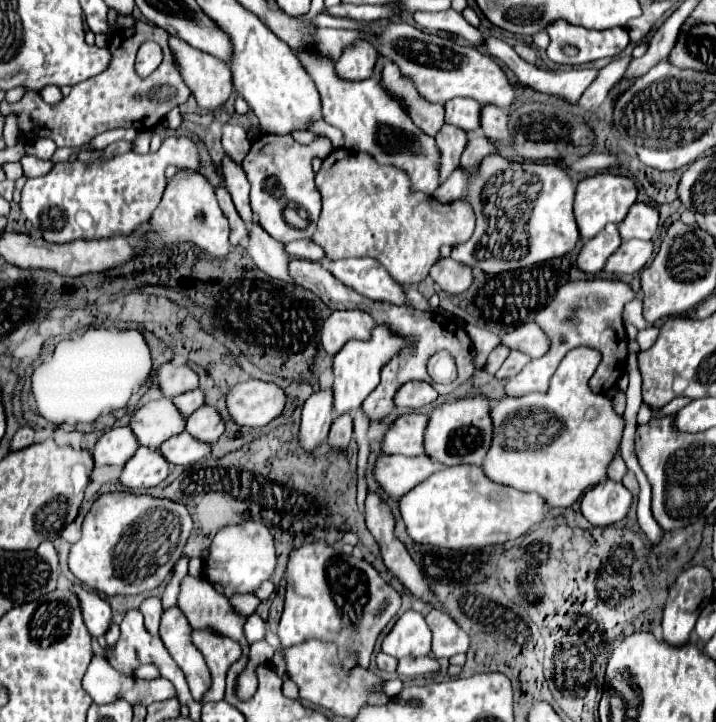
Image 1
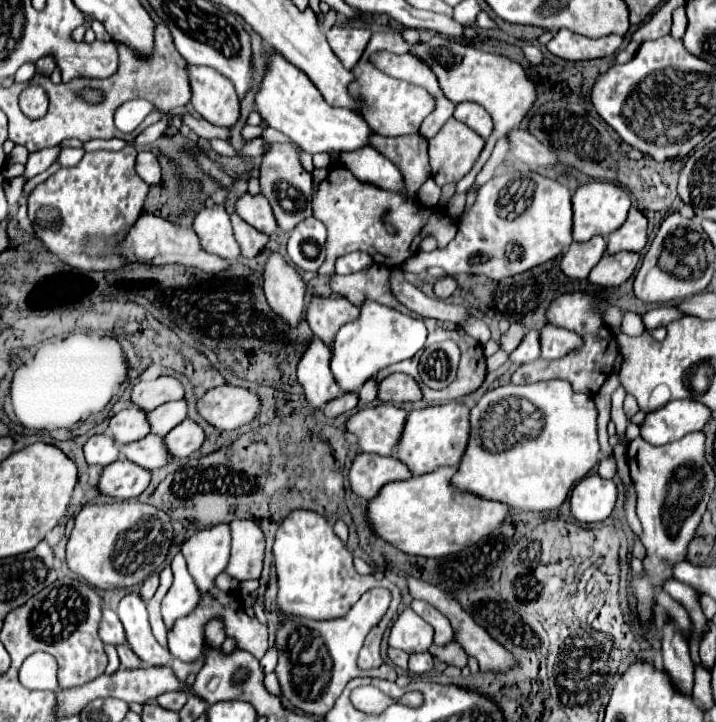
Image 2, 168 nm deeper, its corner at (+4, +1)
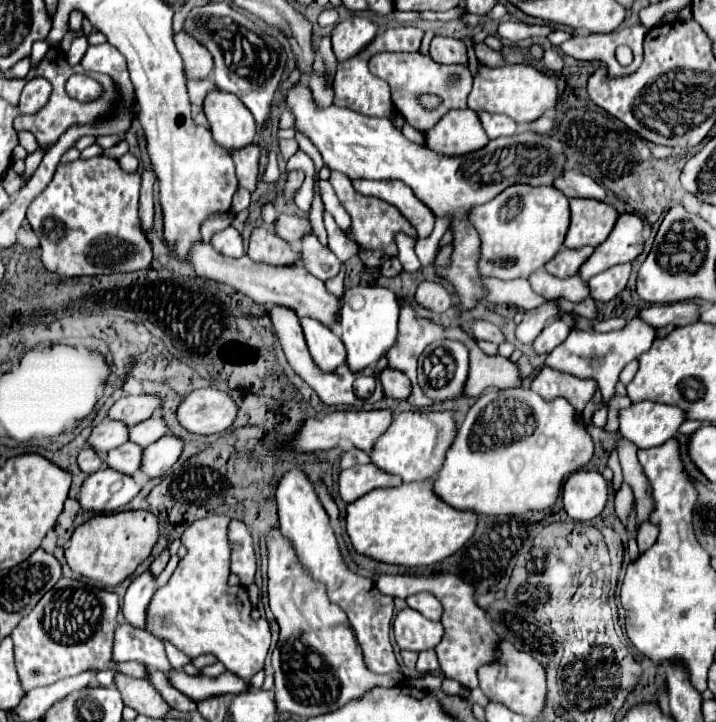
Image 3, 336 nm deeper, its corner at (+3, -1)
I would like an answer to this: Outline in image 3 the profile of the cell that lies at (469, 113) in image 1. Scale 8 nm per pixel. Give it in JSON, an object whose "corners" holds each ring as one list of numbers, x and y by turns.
{"corners":[[478,113,478,115,490,139,496,139,502,135,514,135,520,129,518,123,514,123,508,115,492,115,492,113]]}

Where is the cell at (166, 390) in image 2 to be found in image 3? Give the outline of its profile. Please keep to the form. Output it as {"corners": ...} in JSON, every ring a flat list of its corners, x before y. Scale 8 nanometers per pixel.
{"corners":[[128,395,118,399,110,411,108,411,108,419,112,421,122,421,128,427,138,425,140,421,148,419,154,409,160,407,160,399,154,395]]}

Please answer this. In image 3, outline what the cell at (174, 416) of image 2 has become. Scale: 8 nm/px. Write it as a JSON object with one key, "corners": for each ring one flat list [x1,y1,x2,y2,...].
{"corners":[[152,415,150,419,134,425,128,431,128,437,132,443,140,445,140,447,148,447,150,443,154,443,156,439,160,439,162,435,166,435,166,425,162,421,160,415]]}

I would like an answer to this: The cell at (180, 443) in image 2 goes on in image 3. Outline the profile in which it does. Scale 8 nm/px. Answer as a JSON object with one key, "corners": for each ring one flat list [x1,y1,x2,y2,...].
{"corners":[[174,435,160,437,142,451,140,471,148,475,148,479,160,477,178,461,180,453,182,453,182,441,178,437]]}

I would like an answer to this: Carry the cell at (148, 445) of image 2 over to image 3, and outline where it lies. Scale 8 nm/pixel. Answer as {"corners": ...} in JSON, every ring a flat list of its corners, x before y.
{"corners":[[130,441,126,445,120,445,120,447,112,449,104,459,106,467,110,467,114,471,120,471,124,475,134,475,138,471,140,461,142,461,142,447,130,443]]}

